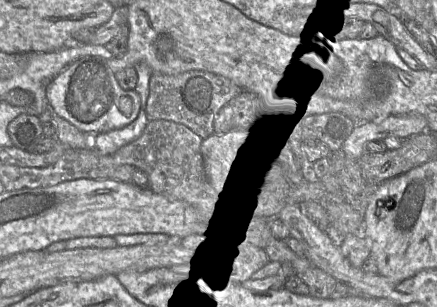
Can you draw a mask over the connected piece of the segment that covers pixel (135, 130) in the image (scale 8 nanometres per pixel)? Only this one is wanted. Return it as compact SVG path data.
M141 107L138 117L129 125L94 135L95 149L102 154L115 153L120 148L138 139L148 122L146 110Z

